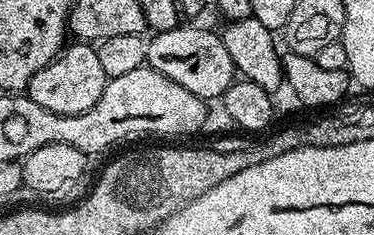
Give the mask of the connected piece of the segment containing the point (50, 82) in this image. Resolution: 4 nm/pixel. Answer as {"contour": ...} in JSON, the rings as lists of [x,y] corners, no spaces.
{"contour":[[[72,41],[61,50],[55,59],[51,59],[28,83],[26,94],[42,109],[50,109],[55,115],[77,115],[86,113],[102,97],[108,78],[102,73],[102,64],[98,62],[96,47],[88,41]]]}

